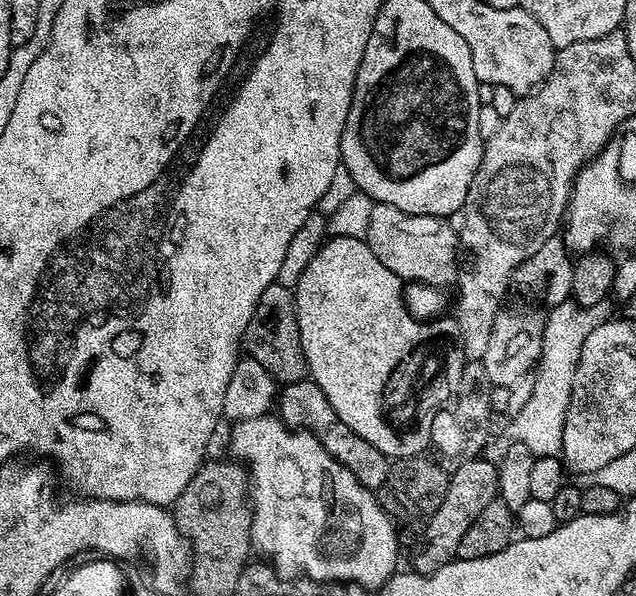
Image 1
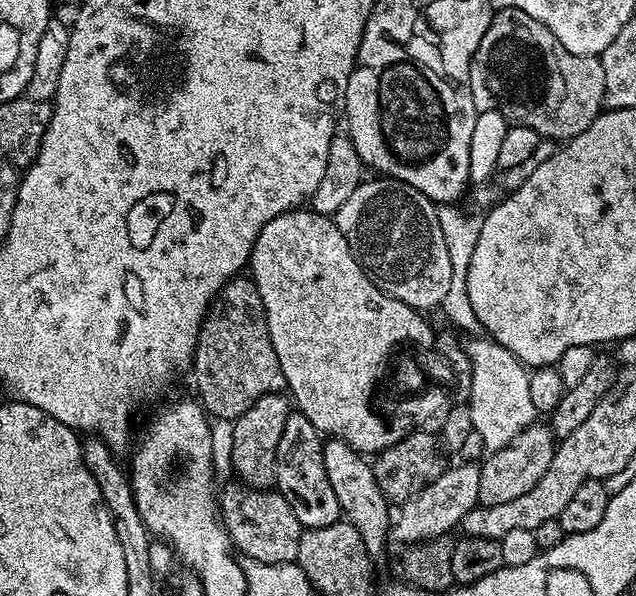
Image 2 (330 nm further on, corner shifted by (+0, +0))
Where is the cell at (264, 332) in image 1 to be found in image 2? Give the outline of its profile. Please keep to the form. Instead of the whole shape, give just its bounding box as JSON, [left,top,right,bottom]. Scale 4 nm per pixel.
[191,274,285,422]

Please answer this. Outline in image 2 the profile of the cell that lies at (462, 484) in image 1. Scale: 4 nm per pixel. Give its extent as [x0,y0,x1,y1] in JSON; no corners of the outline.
[478,422,557,506]

